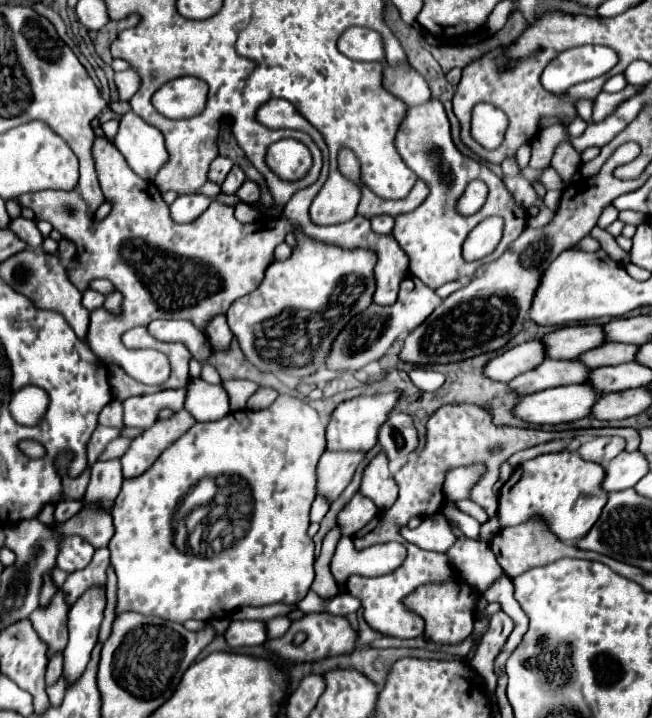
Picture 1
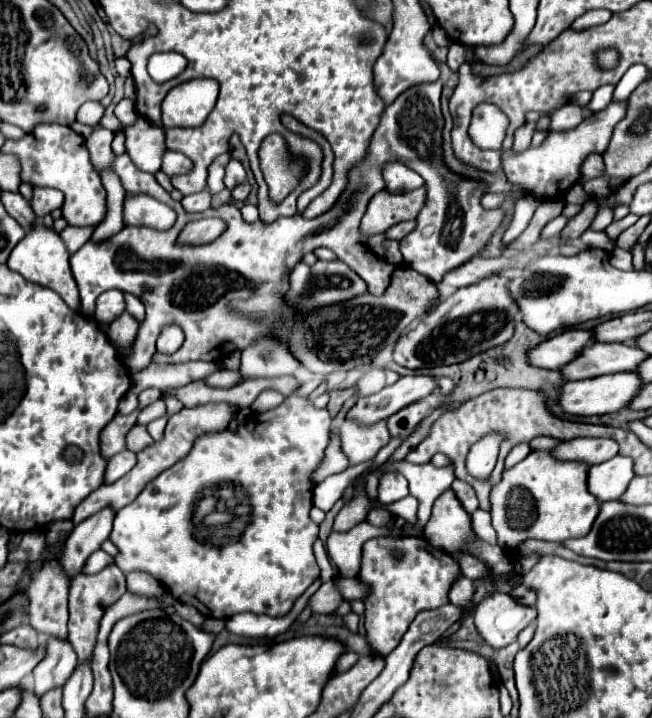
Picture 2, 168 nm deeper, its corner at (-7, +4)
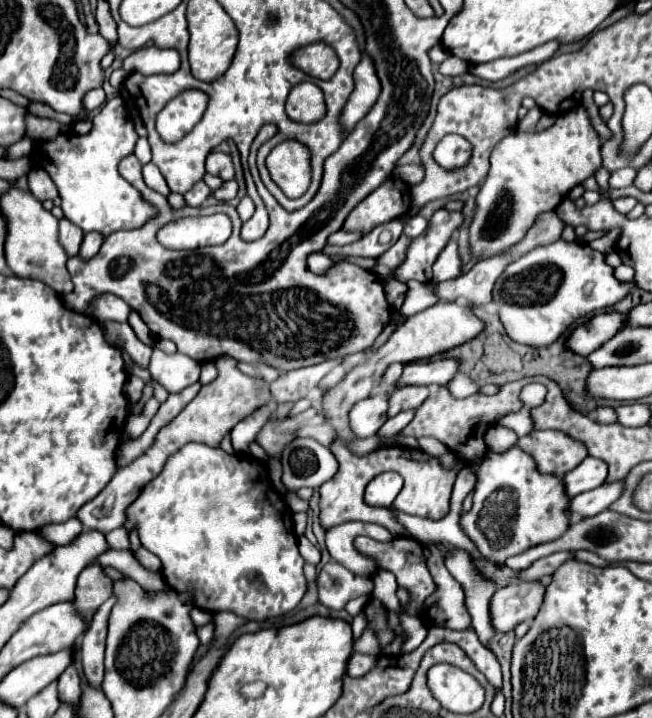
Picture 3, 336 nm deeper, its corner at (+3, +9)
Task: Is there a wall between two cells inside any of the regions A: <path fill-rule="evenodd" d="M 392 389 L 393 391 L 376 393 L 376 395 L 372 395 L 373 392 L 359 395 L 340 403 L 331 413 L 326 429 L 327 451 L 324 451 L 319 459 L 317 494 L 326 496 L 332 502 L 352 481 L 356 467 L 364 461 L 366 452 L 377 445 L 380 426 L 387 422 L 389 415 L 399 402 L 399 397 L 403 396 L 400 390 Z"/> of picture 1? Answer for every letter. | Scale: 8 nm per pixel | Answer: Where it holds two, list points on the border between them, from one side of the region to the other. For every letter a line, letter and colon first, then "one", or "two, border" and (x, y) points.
A: two, border (327, 450), (349, 449), (363, 450), (365, 452)

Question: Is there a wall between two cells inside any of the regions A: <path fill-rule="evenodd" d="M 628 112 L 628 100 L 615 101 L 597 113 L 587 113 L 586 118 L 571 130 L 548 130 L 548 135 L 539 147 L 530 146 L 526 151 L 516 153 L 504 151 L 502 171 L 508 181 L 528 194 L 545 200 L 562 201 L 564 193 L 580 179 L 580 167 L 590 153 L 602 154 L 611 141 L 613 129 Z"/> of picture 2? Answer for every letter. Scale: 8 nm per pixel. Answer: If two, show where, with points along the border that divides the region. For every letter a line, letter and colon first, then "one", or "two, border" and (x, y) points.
A: one

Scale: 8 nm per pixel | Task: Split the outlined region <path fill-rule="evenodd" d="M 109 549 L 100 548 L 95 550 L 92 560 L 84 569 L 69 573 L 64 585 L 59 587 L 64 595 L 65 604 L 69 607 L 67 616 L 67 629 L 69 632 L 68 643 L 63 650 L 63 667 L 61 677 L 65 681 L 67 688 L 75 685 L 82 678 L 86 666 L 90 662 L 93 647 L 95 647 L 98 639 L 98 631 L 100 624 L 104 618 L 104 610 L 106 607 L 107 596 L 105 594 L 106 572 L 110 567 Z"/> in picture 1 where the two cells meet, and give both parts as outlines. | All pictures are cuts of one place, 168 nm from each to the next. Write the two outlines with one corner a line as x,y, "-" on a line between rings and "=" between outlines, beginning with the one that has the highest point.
100,548
95,550
87,567
69,573
68,578
63,583
64,585
59,587
59,591
62,591
64,595
65,604
72,608
77,599
91,588
105,590
107,583
106,569
110,567
110,564
109,549
=
91,588
77,599
72,608
69,608
67,616
67,629
69,632
68,643
63,650
63,667
61,677
65,681
67,688
75,685
82,678
86,666
90,662
93,647
95,647
98,639
98,631
100,624
104,618
104,610
106,607
107,596
105,590
101,588

